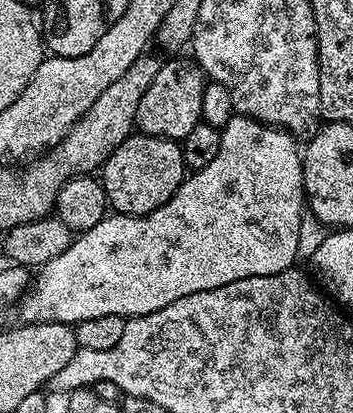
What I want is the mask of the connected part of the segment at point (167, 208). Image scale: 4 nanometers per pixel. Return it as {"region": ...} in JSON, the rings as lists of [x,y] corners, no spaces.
{"region":[[[238,114],[232,116],[231,121],[220,131],[220,149],[214,155],[213,162],[199,171],[192,171],[184,179],[177,194],[173,194],[173,198],[165,202],[165,206],[157,206],[157,210],[144,216],[108,214],[101,222],[97,222],[97,226],[93,226],[93,230],[78,233],[72,239],[69,250],[65,250],[65,254],[53,258],[53,262],[44,264],[38,269],[34,273],[33,283],[17,301],[20,316],[18,319],[25,324],[70,324],[74,326],[85,322],[85,318],[101,318],[101,314],[117,314],[124,318],[144,316],[153,314],[153,310],[165,310],[165,306],[177,302],[177,298],[189,298],[189,294],[201,294],[201,290],[217,290],[217,286],[229,286],[229,282],[237,282],[241,278],[272,276],[278,272],[288,271],[298,261],[298,231],[305,213],[303,158],[300,145],[295,144],[298,144],[296,137],[283,128],[274,128],[272,124],[263,124],[260,120],[254,120],[248,116]]]}

